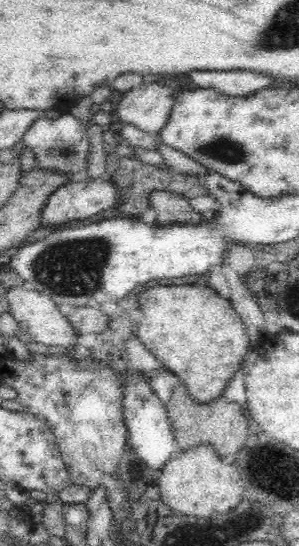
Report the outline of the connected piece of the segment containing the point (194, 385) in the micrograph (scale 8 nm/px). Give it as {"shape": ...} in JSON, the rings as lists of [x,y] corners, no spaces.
{"shape":[[[204,282],[197,285],[159,285],[143,291],[139,295],[143,315],[138,326],[138,338],[163,365],[180,379],[191,399],[197,403],[209,403],[222,395],[233,373],[241,367],[249,347],[249,337],[245,333],[243,320],[235,312],[230,300],[219,297],[219,294]]]}

